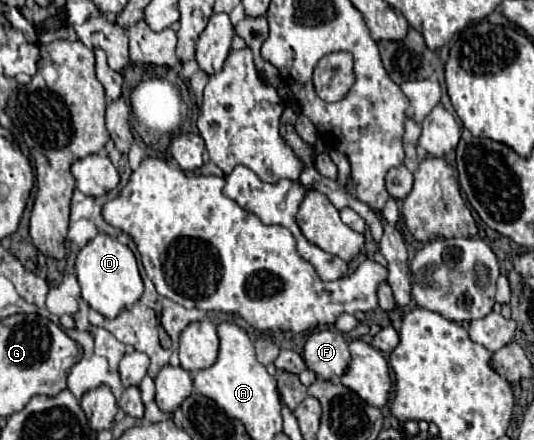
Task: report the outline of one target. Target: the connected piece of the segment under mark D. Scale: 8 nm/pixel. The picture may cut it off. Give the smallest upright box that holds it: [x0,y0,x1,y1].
[76,234,144,318]

